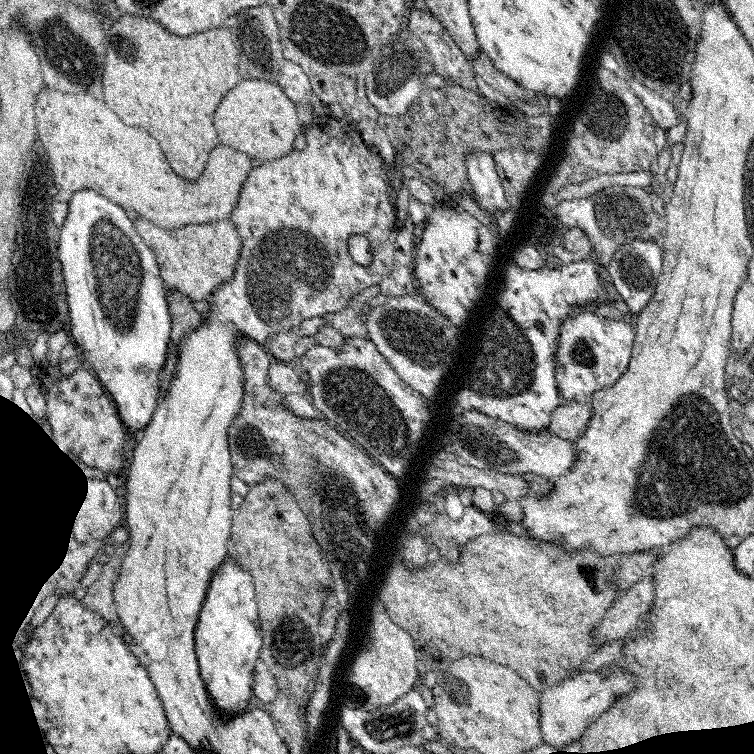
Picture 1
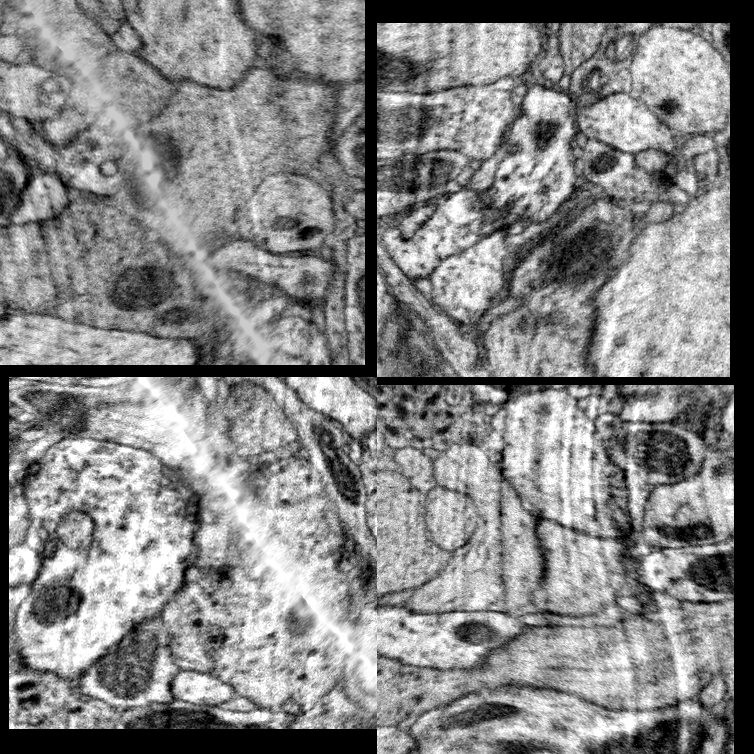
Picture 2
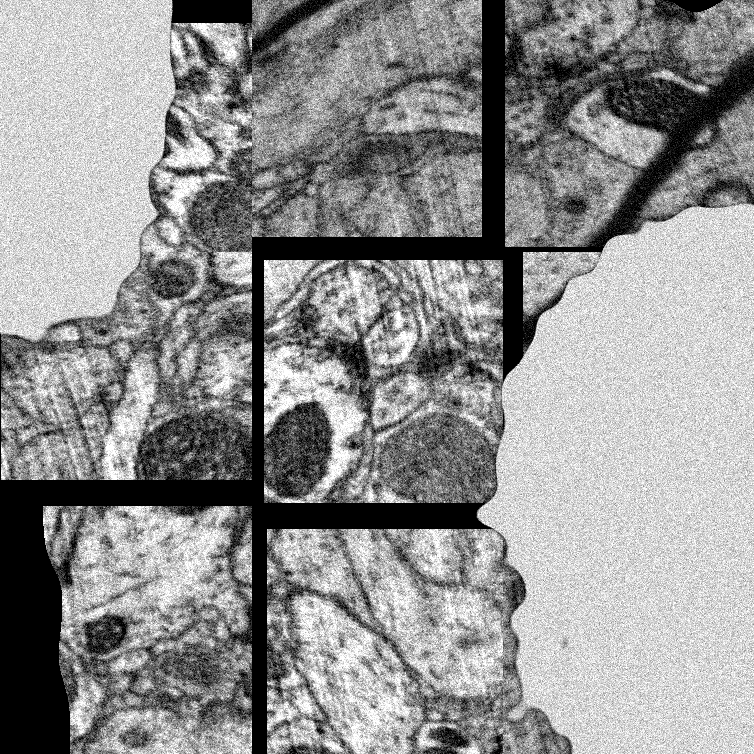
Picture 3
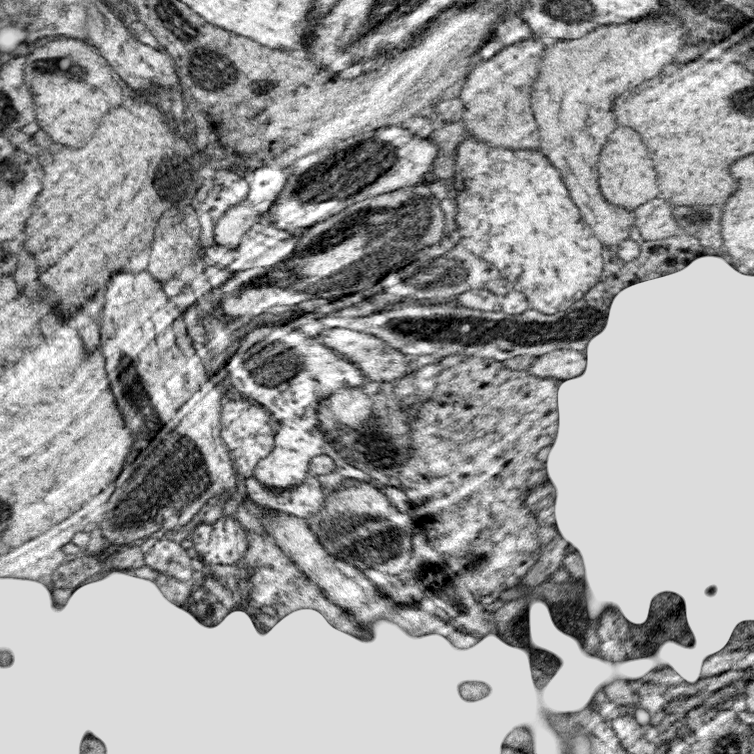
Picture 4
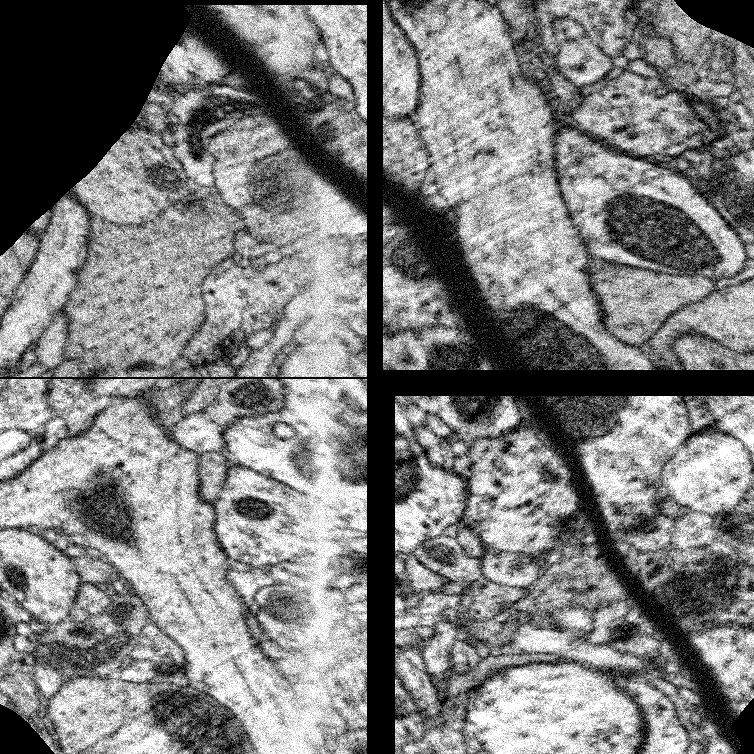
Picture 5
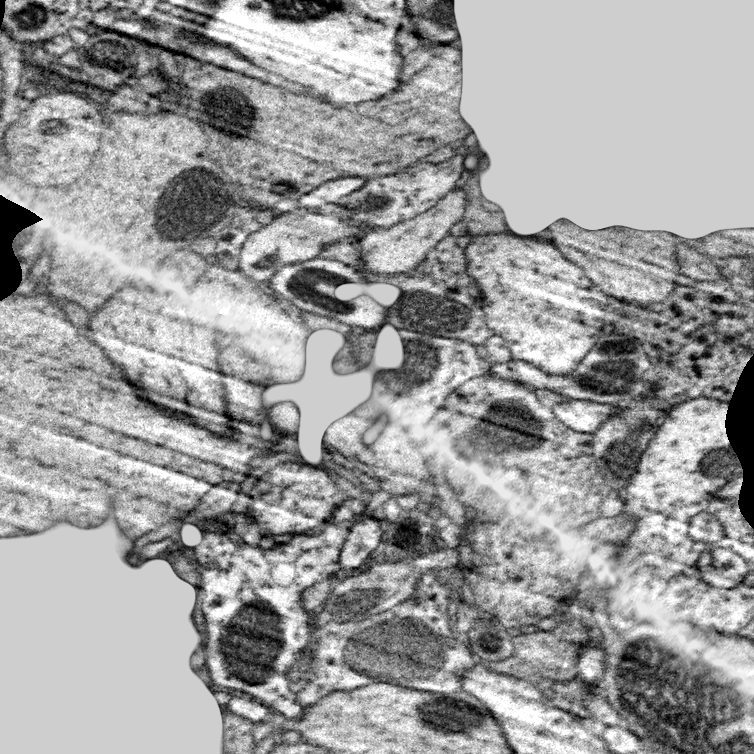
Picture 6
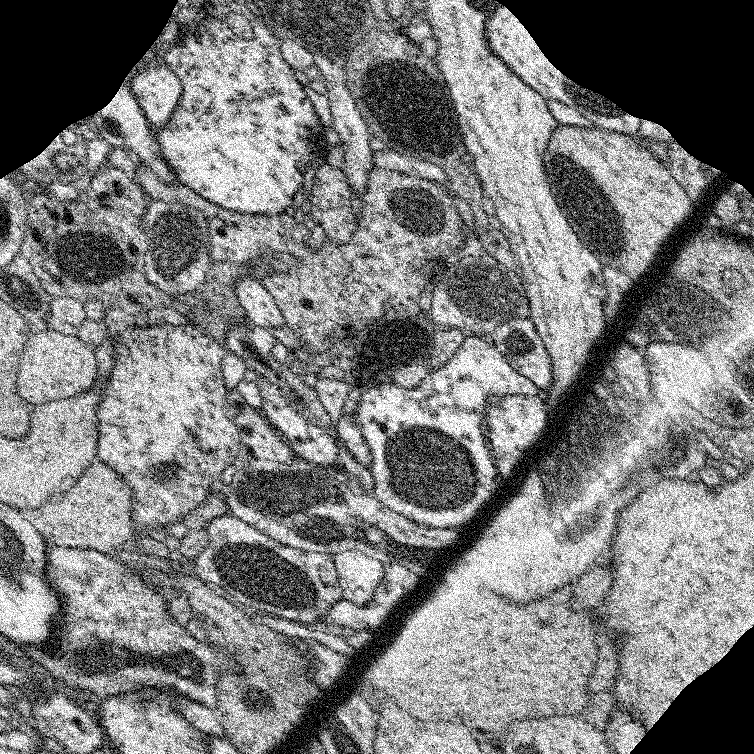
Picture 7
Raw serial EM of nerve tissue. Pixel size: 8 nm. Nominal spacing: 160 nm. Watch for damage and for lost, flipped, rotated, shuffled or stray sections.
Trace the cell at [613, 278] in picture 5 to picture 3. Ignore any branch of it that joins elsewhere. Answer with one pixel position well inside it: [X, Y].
[308, 547]

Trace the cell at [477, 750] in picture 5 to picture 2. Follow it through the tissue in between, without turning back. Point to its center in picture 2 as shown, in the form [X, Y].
[139, 551]

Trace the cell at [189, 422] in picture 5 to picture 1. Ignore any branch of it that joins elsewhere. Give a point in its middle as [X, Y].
[481, 441]

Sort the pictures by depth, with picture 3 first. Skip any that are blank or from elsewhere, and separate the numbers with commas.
3, 6, 2, 4, 7, 1, 5

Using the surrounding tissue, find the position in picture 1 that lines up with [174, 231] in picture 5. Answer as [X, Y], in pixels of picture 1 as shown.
[478, 641]

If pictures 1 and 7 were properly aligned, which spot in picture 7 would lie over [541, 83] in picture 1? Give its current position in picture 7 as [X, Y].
[285, 211]

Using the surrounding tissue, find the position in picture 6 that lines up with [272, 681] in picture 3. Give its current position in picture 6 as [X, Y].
[471, 339]

